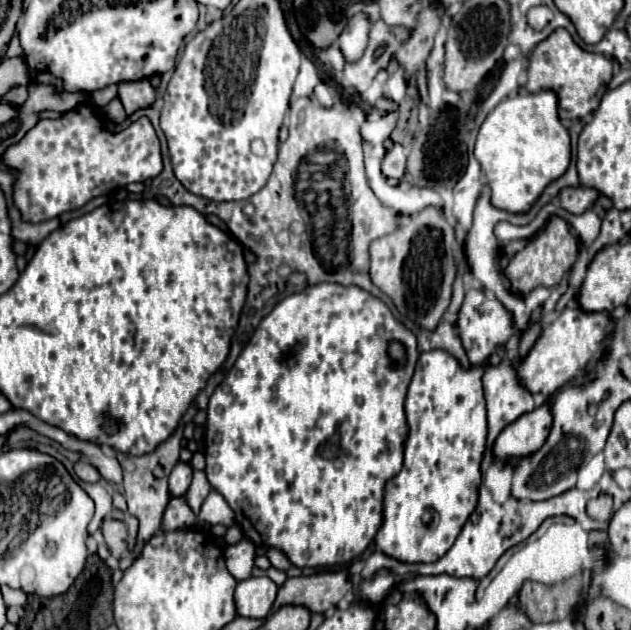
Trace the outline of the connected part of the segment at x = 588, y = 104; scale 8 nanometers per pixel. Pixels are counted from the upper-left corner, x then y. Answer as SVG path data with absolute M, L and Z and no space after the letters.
M556 29L548 39L538 43L530 55L526 89L530 93L554 91L560 99L558 115L560 119L582 119L600 105L602 95L612 79L612 61L600 53L588 53L574 43L566 29Z

